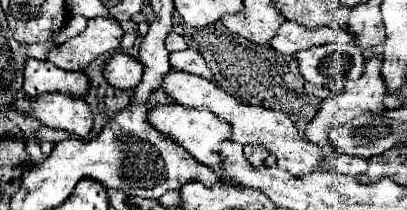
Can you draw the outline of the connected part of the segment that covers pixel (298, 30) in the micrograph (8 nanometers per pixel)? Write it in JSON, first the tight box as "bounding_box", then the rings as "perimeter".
{"bounding_box":[269,21,355,55],"perimeter":[[[285,21],[273,41],[269,41],[269,45],[283,55],[295,55],[301,49],[325,43],[355,43],[355,37],[341,27],[321,25],[317,29],[309,29],[305,25],[297,25],[297,21]]]}

